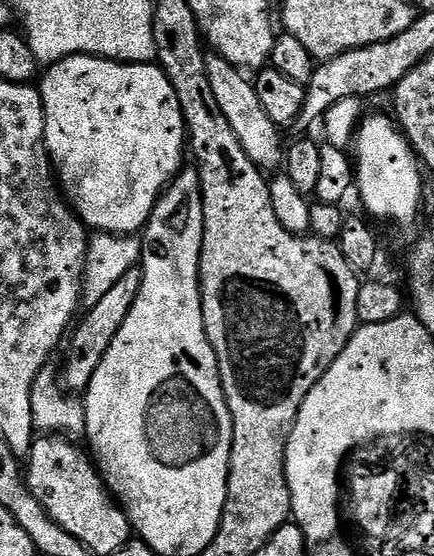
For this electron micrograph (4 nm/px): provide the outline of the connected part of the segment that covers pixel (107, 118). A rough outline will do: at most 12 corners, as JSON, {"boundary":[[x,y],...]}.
{"boundary":[[63,57],[38,88],[71,210],[136,235],[185,164],[159,64]]}

